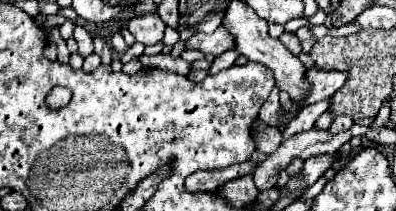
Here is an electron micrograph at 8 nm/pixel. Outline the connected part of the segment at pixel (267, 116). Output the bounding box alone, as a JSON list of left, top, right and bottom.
[259,88,279,126]

